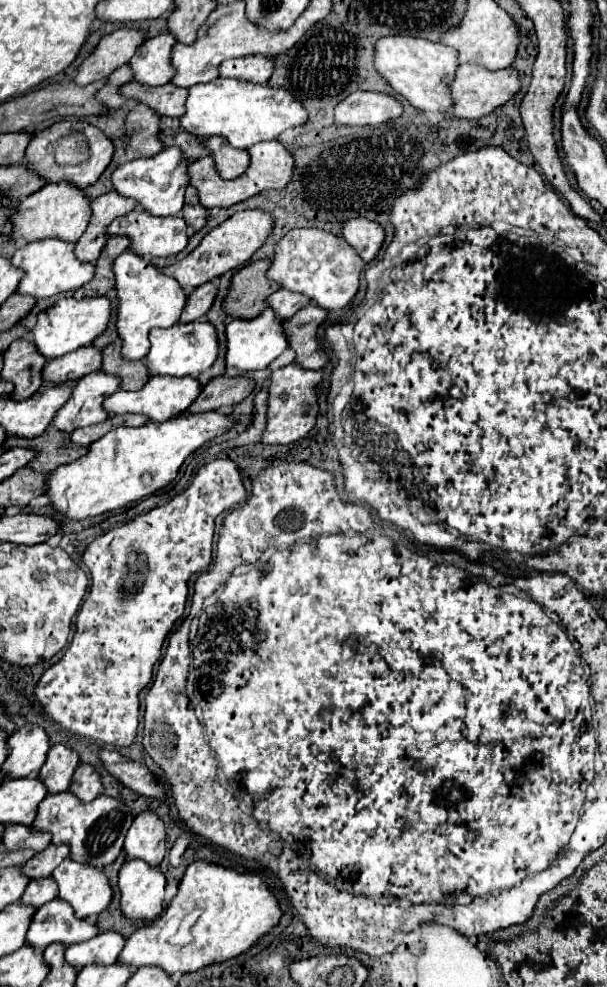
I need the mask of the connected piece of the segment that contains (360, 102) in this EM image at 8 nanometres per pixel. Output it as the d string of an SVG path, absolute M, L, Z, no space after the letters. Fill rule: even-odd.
M350 93L336 105L334 123L338 125L382 125L404 113L402 103L386 93Z

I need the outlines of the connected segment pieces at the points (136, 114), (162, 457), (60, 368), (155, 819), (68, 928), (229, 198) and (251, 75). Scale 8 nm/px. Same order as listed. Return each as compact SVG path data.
M136 105L126 117L126 131L132 133L130 149L140 157L152 157L164 149L158 139L160 133L160 113L152 111L148 105Z
M208 411L208 413L188 413L182 417L172 417L168 421L148 421L142 427L118 427L110 433L106 433L102 439L94 441L90 445L88 455L58 467L50 479L46 481L46 495L52 499L54 509L66 517L66 519L86 519L86 517L96 517L106 511L120 509L128 503L140 501L154 491L166 487L170 481L176 479L178 469L186 461L188 455L192 455L196 449L200 449L204 443L208 443L214 437L224 435L238 423L236 417L220 413L220 411Z
M96 345L80 347L72 353L66 353L60 359L50 359L44 367L46 383L68 383L78 381L88 373L100 371L102 365L102 349Z
M142 811L134 817L124 841L126 857L144 859L148 865L158 865L166 855L166 831L162 819L154 811Z
M58 897L40 907L32 919L28 931L28 943L36 949L44 949L50 943L80 943L98 935L98 925L90 919L80 919L72 913L72 907Z
M266 141L266 143L256 143L252 147L248 147L248 153L252 157L252 163L248 167L248 171L242 177L236 177L232 181L222 179L216 173L212 155L202 157L198 161L194 161L188 169L190 175L190 185L194 185L200 193L200 203L208 209L214 207L232 207L234 203L240 203L248 197L254 197L266 189L284 189L292 177L292 169L294 169L294 157L292 153L278 141Z
M252 55L242 59L228 59L220 65L220 77L234 77L252 83L264 83L272 77L274 57Z

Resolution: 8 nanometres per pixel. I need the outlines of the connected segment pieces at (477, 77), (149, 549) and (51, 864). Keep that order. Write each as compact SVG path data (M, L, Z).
M460 65L456 71L456 79L452 83L452 99L454 107L448 111L448 117L456 119L480 119L492 113L496 107L508 103L520 91L520 73L514 67L490 71L484 65Z
M214 459L212 463L204 465L196 477L192 479L190 487L176 495L172 501L168 501L164 507L156 507L144 515L138 515L134 521L130 521L128 525L122 525L122 527L114 527L110 529L108 533L96 537L84 551L82 555L82 561L86 563L86 567L90 569L90 577L92 577L92 587L90 587L90 593L86 597L86 601L82 603L78 615L76 615L76 633L72 637L72 643L70 647L64 651L62 659L58 663L54 663L50 669L46 669L46 673L40 677L38 685L36 685L36 699L42 703L46 715L56 721L62 729L66 731L72 731L80 737L90 737L90 739L98 739L98 741L104 741L104 743L110 743L110 745L116 745L116 747L128 747L134 737L136 737L136 729L138 729L138 693L150 683L152 679L152 667L154 663L160 659L162 655L162 645L164 645L164 639L166 635L170 633L172 625L182 617L184 613L184 607L186 607L186 595L188 595L188 579L192 577L192 573L200 573L200 571L206 571L208 565L212 563L212 535L214 535L214 521L220 513L240 505L242 501L246 499L246 491L244 491L244 485L242 485L242 475L236 467L236 463L232 463L230 459Z
M48 845L48 849L40 851L38 855L34 855L28 863L24 863L24 873L30 879L42 879L48 877L52 873L52 869L56 869L56 865L62 863L62 859L66 859L70 855L68 845Z

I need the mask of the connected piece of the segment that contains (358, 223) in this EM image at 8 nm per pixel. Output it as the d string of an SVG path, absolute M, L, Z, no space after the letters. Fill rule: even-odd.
M358 217L358 219L350 219L344 223L342 237L356 249L356 253L366 263L370 263L378 255L382 243L386 239L386 233L380 223Z

